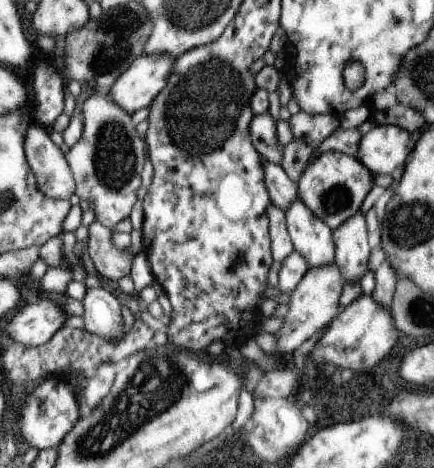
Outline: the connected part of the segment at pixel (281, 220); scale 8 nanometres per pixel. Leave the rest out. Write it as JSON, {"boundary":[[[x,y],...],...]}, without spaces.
{"boundary":[[[272,203],[267,204],[266,212],[269,220],[271,257],[274,261],[281,263],[293,251],[285,223],[285,214],[283,208]]]}

